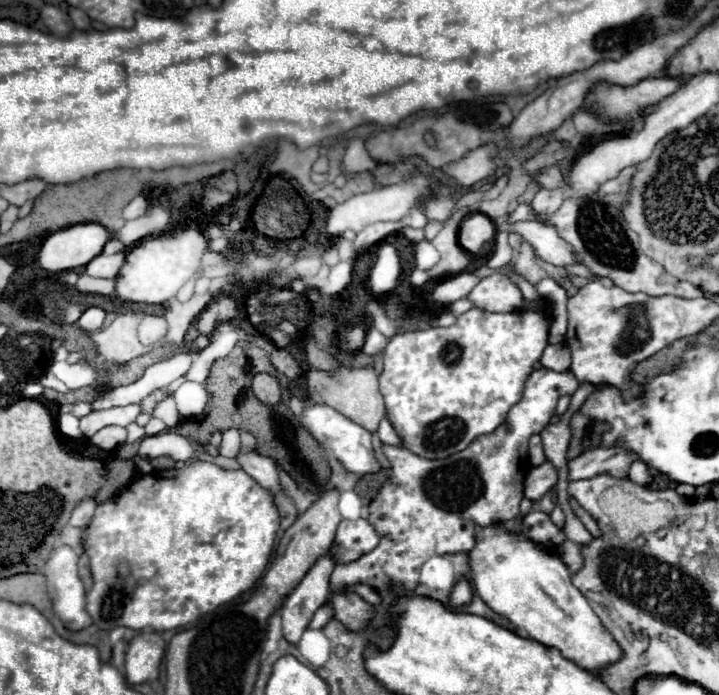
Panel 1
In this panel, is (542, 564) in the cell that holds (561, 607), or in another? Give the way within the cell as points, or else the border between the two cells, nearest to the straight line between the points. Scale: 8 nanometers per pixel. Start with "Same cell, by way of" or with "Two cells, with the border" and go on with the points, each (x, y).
Same cell, by way of (562, 591)

